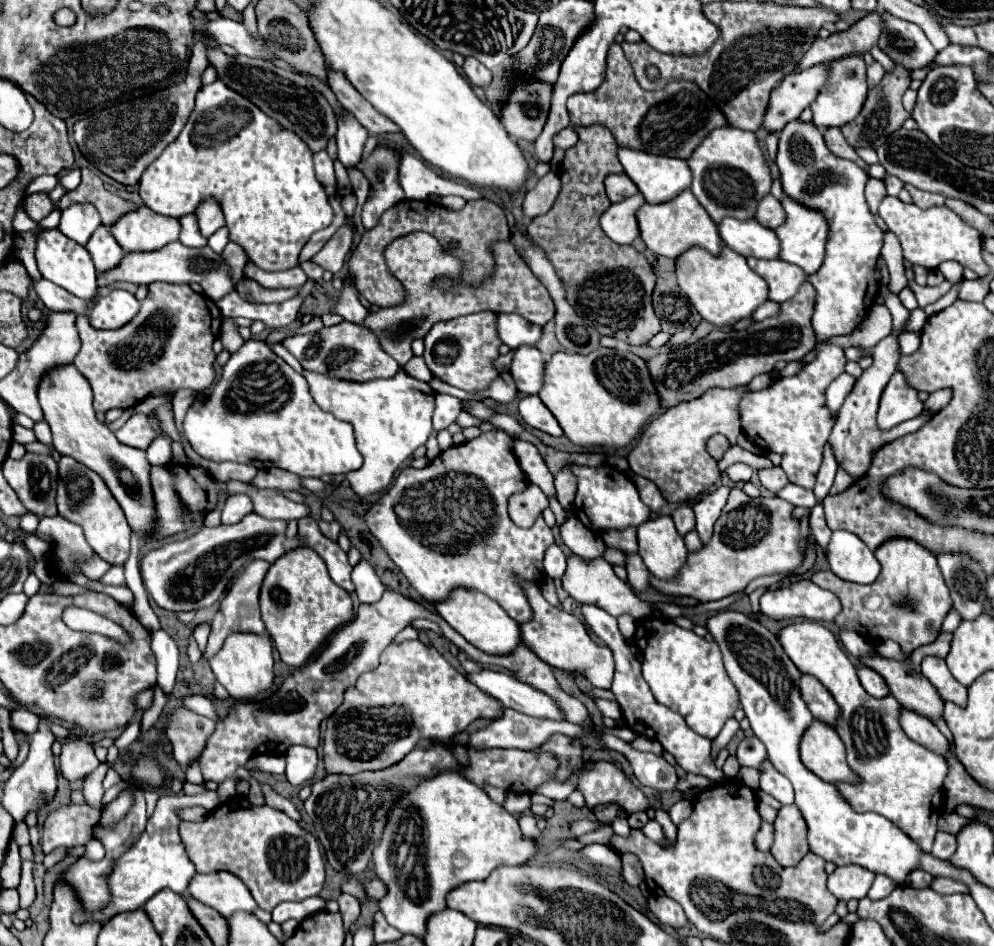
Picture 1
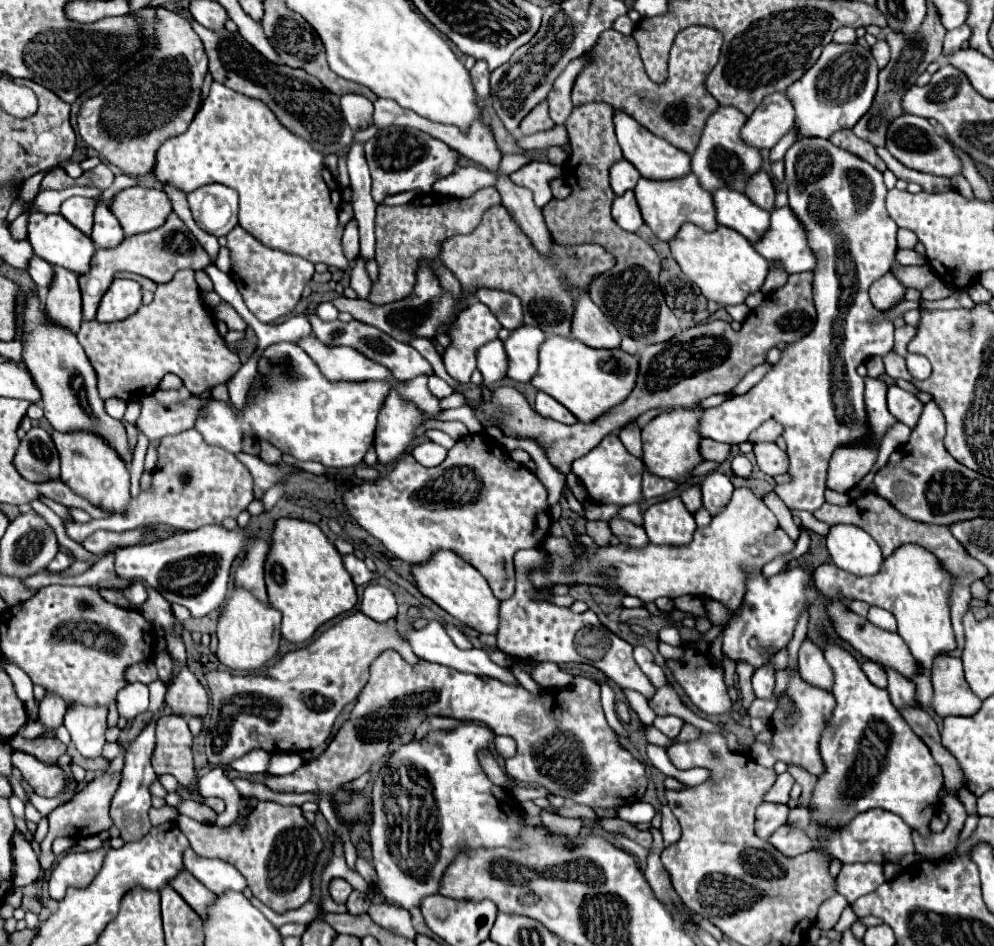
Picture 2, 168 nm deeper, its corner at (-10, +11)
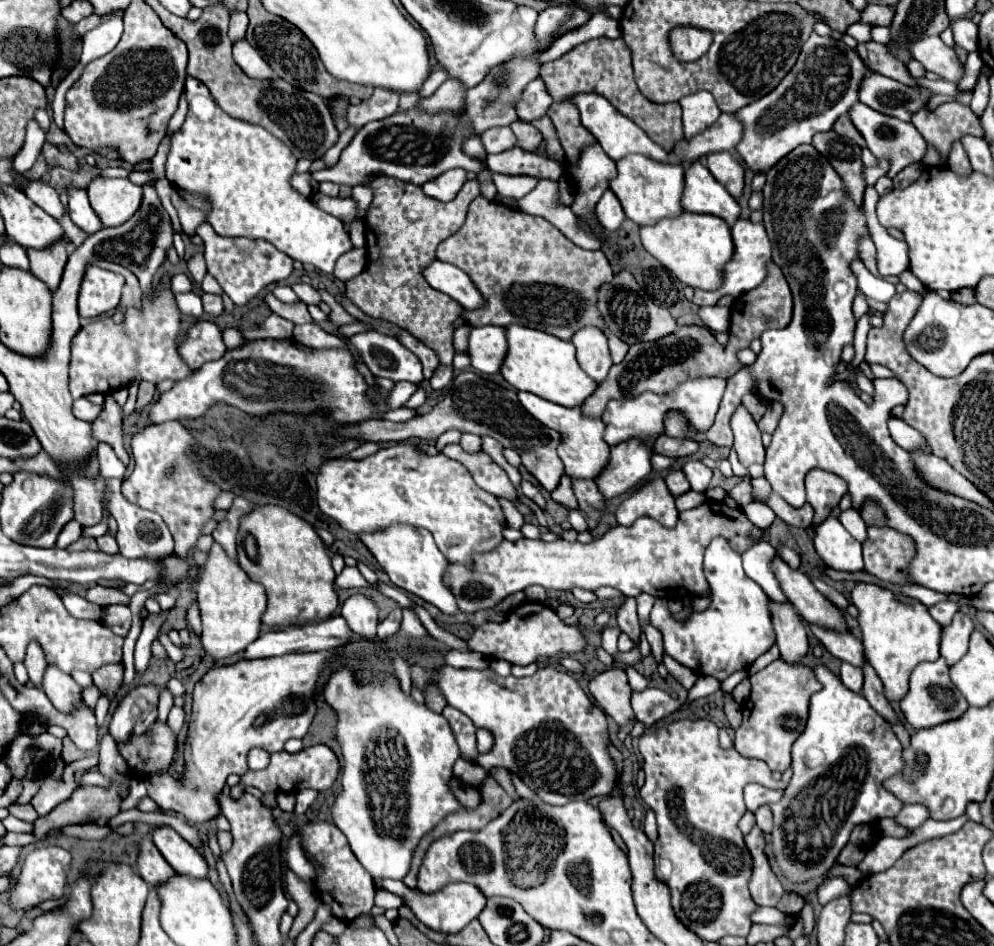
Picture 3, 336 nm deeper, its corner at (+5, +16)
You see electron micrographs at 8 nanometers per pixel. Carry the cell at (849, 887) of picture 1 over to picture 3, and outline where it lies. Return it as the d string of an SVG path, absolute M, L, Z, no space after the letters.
M831 876L825 878L819 886L817 886L817 898L821 904L827 904L829 900L837 898L837 896L847 896L851 894L851 886L843 876Z

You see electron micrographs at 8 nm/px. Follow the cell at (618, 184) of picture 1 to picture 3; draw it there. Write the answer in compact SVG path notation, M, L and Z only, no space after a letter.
M599 144L589 146L581 152L581 160L569 166L569 172L579 182L579 194L571 204L571 210L577 216L595 216L595 204L609 188L609 180L617 176L615 162L603 152Z

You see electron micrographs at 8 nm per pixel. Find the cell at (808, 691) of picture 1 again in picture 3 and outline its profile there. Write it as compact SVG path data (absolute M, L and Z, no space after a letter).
M771 602L771 612L773 612L773 628L777 634L777 646L781 650L781 658L787 664L801 664L809 648L801 616L795 612L791 604Z

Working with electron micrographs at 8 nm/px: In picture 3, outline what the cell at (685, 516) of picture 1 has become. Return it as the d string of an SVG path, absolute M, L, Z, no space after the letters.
M681 470L669 472L669 474L665 476L665 482L667 482L667 488L669 488L669 492L671 492L675 498L691 490L691 486L689 486L689 482L687 482L687 478L685 478L685 474L683 474Z

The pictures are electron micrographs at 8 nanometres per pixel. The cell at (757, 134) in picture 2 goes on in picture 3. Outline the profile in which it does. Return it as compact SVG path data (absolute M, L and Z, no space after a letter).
M721 114L711 128L693 136L691 140L681 140L673 152L681 160L691 162L711 152L733 152L737 142L741 142L741 136L743 126L737 114Z

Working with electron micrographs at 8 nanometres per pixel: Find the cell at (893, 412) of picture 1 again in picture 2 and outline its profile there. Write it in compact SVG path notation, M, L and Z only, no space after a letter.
M892 385L888 389L888 409L898 421L902 421L910 429L914 429L918 423L918 417L922 413L922 403L916 399L914 393Z

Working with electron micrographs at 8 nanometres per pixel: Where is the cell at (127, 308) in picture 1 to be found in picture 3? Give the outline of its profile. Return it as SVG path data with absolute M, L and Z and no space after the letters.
M89 266L79 290L79 316L95 318L117 308L123 284L123 276Z

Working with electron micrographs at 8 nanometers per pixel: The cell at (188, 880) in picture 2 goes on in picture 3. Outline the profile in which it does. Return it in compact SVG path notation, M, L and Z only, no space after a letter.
M143 840L139 844L137 872L151 888L159 888L161 884L165 884L167 878L175 876L173 868L169 868L169 862L161 856L161 852L151 840Z

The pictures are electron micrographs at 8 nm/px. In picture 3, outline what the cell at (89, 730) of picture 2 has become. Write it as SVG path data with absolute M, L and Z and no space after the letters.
M47 666L41 688L51 704L65 714L75 712L75 706L83 702L83 688L69 674L61 672L55 666Z

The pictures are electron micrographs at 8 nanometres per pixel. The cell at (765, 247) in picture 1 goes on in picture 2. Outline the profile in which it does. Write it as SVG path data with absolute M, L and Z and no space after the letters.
M716 189L716 193L712 193L712 199L718 225L742 233L752 243L766 233L770 213L754 205L744 193L732 189Z

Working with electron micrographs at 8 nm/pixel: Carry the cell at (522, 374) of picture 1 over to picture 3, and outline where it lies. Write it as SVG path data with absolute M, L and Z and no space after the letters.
M481 326L469 334L469 358L471 366L480 373L494 374L500 371L507 352L503 326Z

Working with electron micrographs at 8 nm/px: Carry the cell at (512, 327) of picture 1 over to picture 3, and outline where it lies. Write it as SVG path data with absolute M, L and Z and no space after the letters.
M435 260L429 268L425 268L425 280L435 288L451 298L455 298L465 310L477 310L485 306L485 298L477 290L477 286L469 280L469 276L459 270L457 266L451 266L447 262Z

